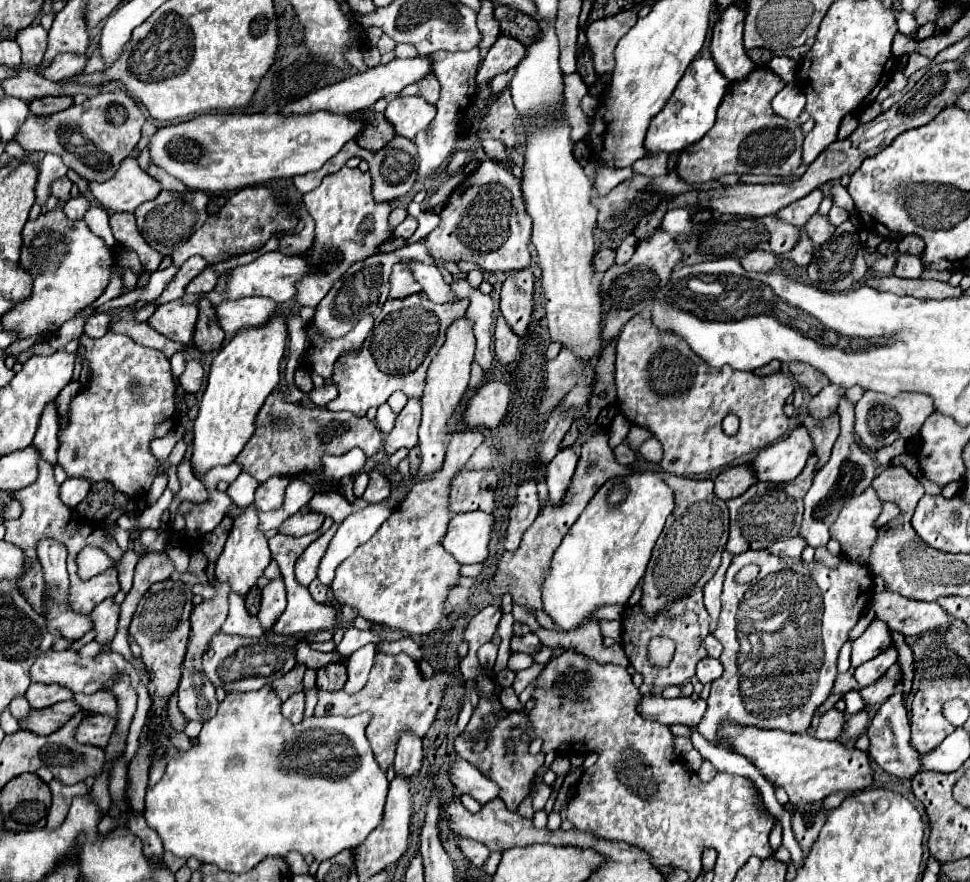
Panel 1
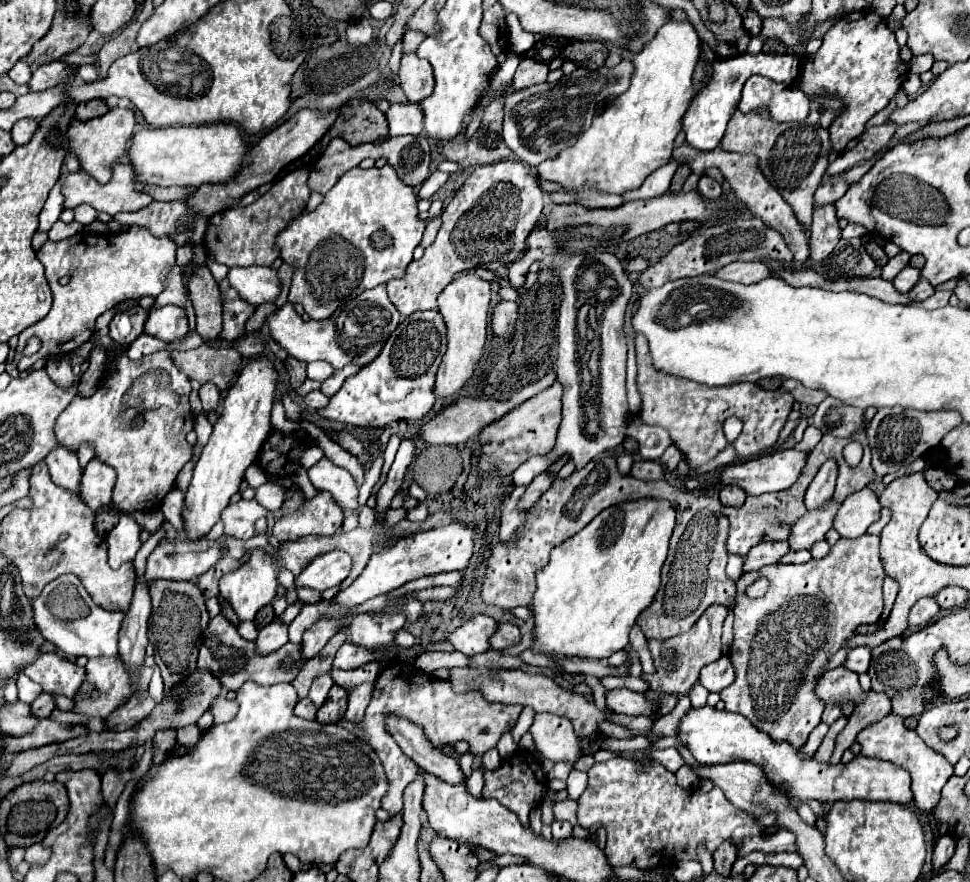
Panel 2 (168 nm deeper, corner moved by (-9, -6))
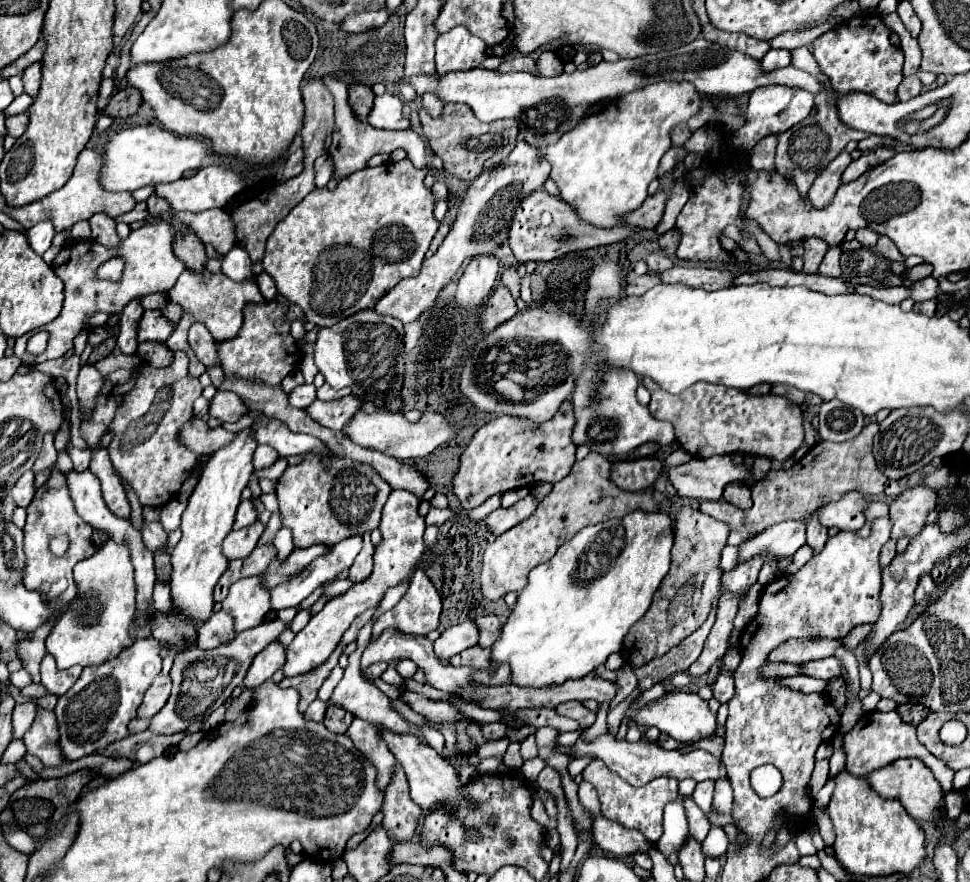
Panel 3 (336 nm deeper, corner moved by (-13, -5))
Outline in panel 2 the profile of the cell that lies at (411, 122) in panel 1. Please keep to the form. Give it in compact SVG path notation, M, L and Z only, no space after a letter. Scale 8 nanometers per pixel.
M416 103L390 105L388 107L388 131L390 135L418 135L422 133L424 119L422 111Z

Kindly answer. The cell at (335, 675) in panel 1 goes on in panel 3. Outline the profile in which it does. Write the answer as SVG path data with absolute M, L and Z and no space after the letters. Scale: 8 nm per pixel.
M330 704L328 710L326 710L326 716L324 716L324 726L330 728L332 732L342 734L342 732L348 730L352 718L354 718L354 716L352 716L348 710L344 710L344 708L336 706L336 704Z

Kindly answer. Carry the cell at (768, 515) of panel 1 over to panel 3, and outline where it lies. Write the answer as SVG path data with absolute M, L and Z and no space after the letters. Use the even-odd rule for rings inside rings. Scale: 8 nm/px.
M868 424L854 440L848 442L826 442L820 440L816 446L812 446L802 460L798 460L788 470L770 470L762 484L752 488L752 508L750 510L738 510L736 506L718 500L718 502L702 502L700 510L708 516L714 516L716 520L722 520L730 526L728 546L740 546L742 542L750 540L752 536L764 532L766 528L784 522L784 520L804 520L810 516L812 508L818 508L824 502L838 501L838 496L858 490L868 496L876 496L884 492L886 476L878 472L876 460L872 456L872 438L878 432L878 424ZM812 460L818 460L818 464L812 468Z

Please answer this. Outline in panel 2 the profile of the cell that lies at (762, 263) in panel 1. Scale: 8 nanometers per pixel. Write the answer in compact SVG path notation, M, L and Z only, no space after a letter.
M736 261L736 263L730 263L730 265L714 271L712 275L726 279L726 281L750 285L750 283L758 283L758 281L770 277L770 269L760 261L748 261L748 263Z

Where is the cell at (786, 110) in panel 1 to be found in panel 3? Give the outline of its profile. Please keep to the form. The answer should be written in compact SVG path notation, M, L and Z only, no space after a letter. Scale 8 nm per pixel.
M762 86L750 92L748 98L748 106L744 112L744 126L740 130L736 130L732 134L732 144L736 150L740 152L750 152L750 148L754 148L754 144L758 140L762 140L768 134L776 134L776 132L784 132L786 128L802 122L804 118L808 118L810 110L814 106L814 98L810 96L810 92L800 90L800 88L790 88L790 86Z

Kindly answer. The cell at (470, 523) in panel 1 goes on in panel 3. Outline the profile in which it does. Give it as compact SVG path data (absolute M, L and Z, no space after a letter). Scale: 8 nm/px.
M392 490L388 496L388 502L382 508L382 520L378 524L382 540L380 544L374 546L372 574L366 580L354 584L344 594L330 598L324 604L324 608L310 618L306 628L296 634L292 644L286 648L284 676L298 676L326 662L358 614L362 614L368 608L376 608L384 598L384 594L388 592L388 588L408 582L414 570L432 564L432 550L424 542L424 528L426 528L426 522L422 516L418 516L418 498L408 490Z

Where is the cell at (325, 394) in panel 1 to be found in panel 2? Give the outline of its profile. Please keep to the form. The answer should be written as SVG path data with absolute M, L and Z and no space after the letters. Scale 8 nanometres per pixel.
M310 391L310 393L304 397L304 403L306 403L306 407L310 407L310 409L322 409L322 407L328 403L328 397L326 397L322 391Z

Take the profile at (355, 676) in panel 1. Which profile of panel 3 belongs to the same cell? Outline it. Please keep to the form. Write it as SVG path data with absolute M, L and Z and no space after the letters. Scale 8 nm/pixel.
M354 718L348 728L348 734L354 740L354 744L358 744L358 748L362 748L362 752L366 752L366 756L370 756L370 760L374 760L374 764L378 768L378 788L384 790L386 784L390 782L396 758L388 750L386 740L382 738L382 732L378 730L376 724Z

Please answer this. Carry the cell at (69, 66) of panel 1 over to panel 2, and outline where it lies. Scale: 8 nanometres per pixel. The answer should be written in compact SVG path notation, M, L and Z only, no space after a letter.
M50 61L32 71L28 87L30 87L30 91L44 91L58 83L64 83L68 79L68 75L72 75L72 69L68 69L68 65L64 61Z

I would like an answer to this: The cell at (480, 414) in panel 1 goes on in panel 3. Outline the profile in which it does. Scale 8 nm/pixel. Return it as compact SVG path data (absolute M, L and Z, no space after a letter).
M358 412L354 420L348 424L346 436L350 436L356 444L380 450L388 456L394 456L398 460L406 458L424 458L432 450L436 450L440 444L446 444L448 440L454 440L460 432L460 424L452 422L440 412L426 412L422 418L414 424L410 424L402 414L390 414L390 412Z

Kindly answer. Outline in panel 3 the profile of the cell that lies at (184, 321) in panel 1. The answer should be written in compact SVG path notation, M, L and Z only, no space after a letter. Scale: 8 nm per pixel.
M146 310L142 316L140 330L138 330L138 340L140 342L146 342L146 340L164 342L170 338L174 328L176 328L176 324L172 320L168 320L160 310Z

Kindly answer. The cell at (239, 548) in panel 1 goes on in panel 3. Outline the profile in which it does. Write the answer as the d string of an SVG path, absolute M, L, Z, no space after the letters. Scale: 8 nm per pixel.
M262 576L242 578L230 586L222 610L234 618L236 632L254 628L264 622L270 610L270 588L264 586Z

